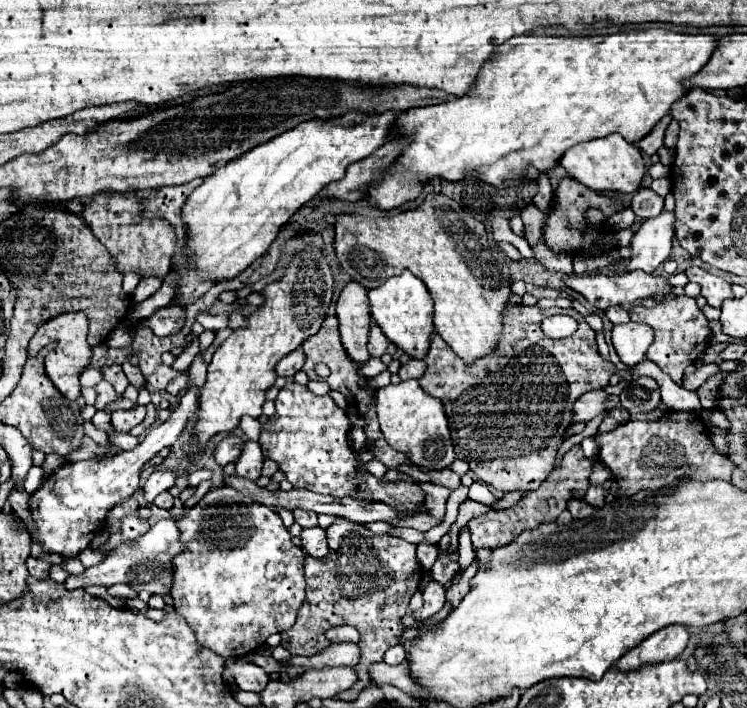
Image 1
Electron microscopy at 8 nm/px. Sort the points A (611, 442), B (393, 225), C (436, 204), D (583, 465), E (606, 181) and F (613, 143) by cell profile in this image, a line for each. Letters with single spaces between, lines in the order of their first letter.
A
B C
D
E F

